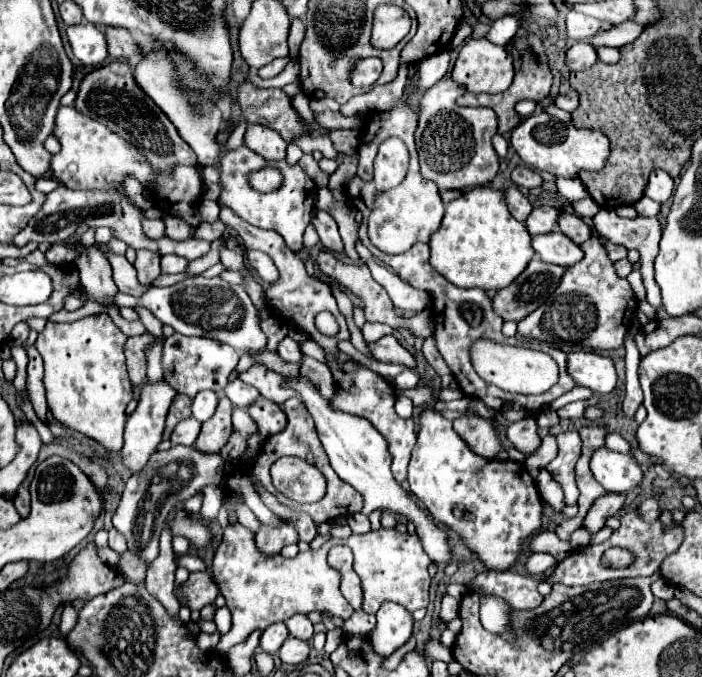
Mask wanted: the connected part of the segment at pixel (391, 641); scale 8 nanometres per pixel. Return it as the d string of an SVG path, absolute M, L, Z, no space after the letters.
M384 602L376 612L378 624L372 632L374 650L380 656L390 656L404 646L412 634L412 614L396 602Z

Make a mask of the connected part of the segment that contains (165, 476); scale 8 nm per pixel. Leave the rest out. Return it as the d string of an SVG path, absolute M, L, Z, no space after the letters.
M172 446L166 452L156 452L140 474L132 474L126 482L122 500L112 518L114 528L128 540L128 550L152 562L158 556L158 538L164 520L174 510L176 502L186 502L202 486L224 482L224 460L220 454L202 454L194 446Z

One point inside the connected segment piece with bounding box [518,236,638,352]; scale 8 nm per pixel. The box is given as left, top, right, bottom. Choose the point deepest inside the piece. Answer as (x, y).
(593, 307)

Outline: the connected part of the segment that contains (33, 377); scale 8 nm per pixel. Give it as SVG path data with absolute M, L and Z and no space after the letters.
M26 346L26 352L28 352L28 392L30 392L30 400L32 400L32 406L39 419L43 422L46 418L48 420L48 406L46 406L46 398L44 398L44 386L42 386L42 374L44 374L44 368L42 368L42 356L38 354L36 346Z

